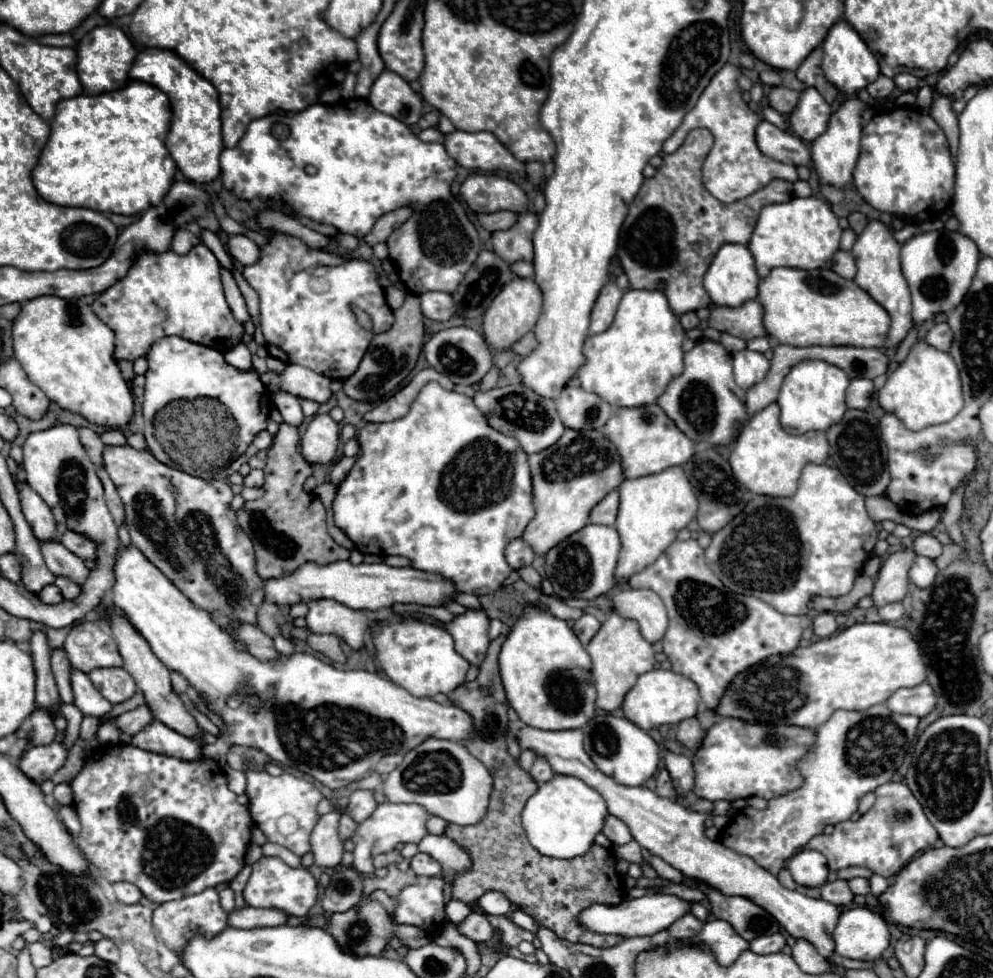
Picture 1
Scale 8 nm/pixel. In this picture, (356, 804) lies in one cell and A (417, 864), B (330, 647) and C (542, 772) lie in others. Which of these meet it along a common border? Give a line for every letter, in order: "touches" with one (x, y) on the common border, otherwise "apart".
A: apart
B: apart
C: apart

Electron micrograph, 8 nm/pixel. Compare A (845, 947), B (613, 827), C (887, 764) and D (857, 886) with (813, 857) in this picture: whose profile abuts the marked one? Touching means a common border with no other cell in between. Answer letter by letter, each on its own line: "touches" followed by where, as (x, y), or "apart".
A: apart
B: apart
C: touches (793, 855)
D: apart

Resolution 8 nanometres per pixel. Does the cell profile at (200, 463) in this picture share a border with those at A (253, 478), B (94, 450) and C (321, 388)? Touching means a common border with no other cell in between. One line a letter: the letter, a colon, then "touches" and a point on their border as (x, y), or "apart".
A: apart
B: apart
C: touches (263, 383)

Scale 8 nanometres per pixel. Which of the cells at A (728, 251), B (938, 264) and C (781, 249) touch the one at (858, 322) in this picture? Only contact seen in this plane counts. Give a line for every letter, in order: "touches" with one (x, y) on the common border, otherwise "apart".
A: touches (757, 288)
B: apart
C: touches (794, 268)

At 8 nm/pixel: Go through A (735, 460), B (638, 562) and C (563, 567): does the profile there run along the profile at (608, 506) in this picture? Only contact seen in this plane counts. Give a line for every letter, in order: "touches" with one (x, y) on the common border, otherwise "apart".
A: apart
B: touches (618, 506)
C: touches (602, 524)

